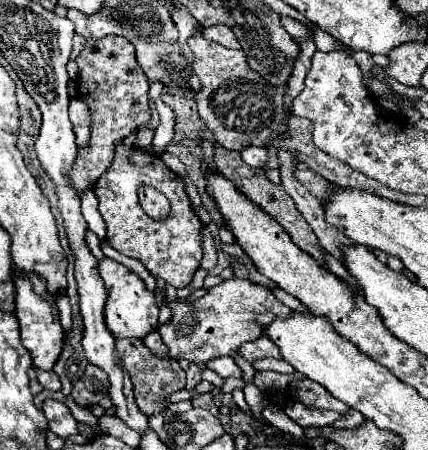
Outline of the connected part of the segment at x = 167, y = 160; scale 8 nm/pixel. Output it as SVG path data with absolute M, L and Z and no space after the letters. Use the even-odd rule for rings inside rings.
M162 153L162 163L170 169L170 171L174 171L176 175L180 175L180 177L186 177L186 167L184 167L184 163L176 157L176 155L172 155L172 153Z

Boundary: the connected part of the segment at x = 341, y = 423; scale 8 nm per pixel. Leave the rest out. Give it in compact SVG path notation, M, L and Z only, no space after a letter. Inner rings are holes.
M349 409L346 414L332 423L332 426L336 429L355 429L362 425L364 420L365 417L359 411Z

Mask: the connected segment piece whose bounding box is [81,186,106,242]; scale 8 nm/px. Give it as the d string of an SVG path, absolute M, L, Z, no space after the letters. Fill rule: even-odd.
M92 186L82 196L82 213L88 223L88 229L94 231L102 242L106 237L106 224L102 215L100 215L100 211L98 211L98 203L98 198L94 193L94 186Z

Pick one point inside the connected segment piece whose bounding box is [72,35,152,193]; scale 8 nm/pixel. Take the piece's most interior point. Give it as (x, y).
(111, 82)

